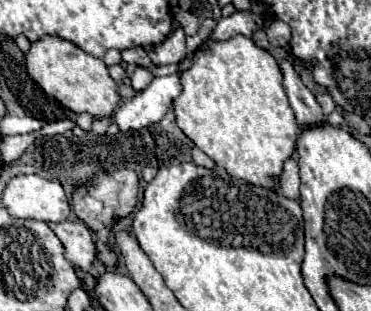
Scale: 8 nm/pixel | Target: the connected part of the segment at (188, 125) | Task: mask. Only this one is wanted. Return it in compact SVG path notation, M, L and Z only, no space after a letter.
M234 36L226 42L206 42L206 48L194 54L194 64L180 76L184 86L182 94L174 102L176 124L182 132L206 154L216 166L224 168L230 176L240 178L248 184L262 188L278 188L276 178L280 176L284 162L294 154L300 126L296 124L294 110L288 104L282 72L274 56L262 48L258 48L246 36Z

